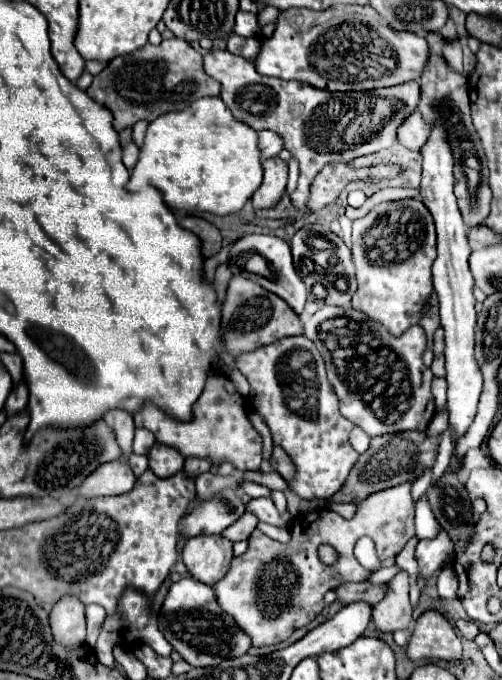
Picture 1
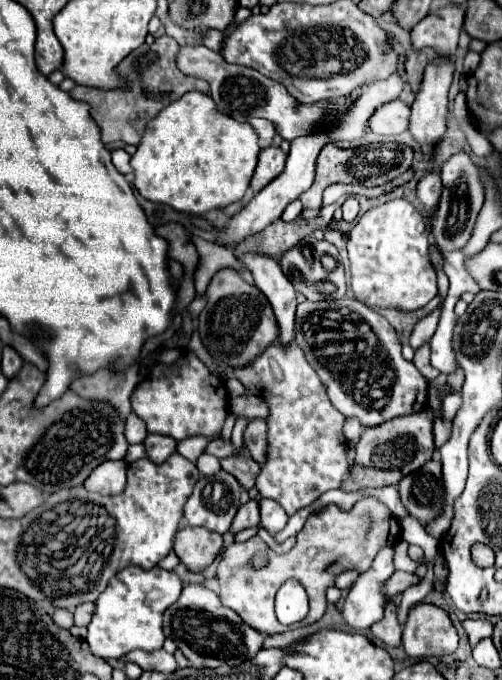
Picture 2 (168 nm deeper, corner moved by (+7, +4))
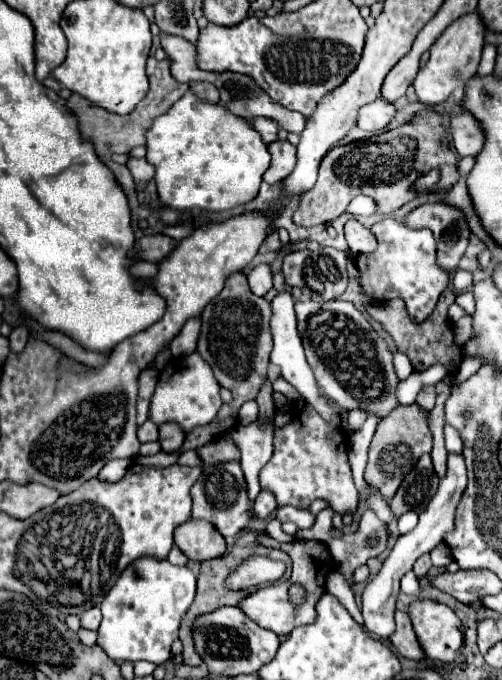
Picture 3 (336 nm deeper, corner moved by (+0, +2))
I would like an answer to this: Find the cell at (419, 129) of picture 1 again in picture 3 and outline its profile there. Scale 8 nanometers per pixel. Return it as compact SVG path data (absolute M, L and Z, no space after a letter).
M380 96L372 104L366 104L364 108L360 108L358 126L366 132L378 134L388 126L388 122L392 120L394 114L396 114L396 106Z

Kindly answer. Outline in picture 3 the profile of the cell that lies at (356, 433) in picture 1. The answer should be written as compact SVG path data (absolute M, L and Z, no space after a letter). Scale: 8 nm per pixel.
M352 410L352 412L348 412L348 428L352 430L352 432L356 432L356 430L360 430L362 428L362 424L366 422L366 412L364 410Z

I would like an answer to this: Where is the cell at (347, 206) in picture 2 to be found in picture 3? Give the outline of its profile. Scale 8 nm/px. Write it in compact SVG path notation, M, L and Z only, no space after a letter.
M350 218L346 222L344 234L346 234L346 242L354 256L358 256L362 252L372 252L376 248L376 238L372 236L372 232L354 218Z

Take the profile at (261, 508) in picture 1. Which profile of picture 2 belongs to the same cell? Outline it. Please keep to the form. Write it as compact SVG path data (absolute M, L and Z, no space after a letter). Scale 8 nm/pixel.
M259 498L259 508L261 508L261 526L263 528L267 528L271 534L285 528L289 516L281 508L281 504L277 504L273 500L267 500L267 498Z

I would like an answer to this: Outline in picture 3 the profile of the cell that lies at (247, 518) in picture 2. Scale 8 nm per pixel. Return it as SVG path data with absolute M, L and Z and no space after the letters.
M262 490L262 492L258 494L258 498L254 500L254 508L252 508L252 510L254 510L254 514L256 514L258 520L266 520L276 508L278 508L278 504L276 504L274 496L272 496L270 492Z

